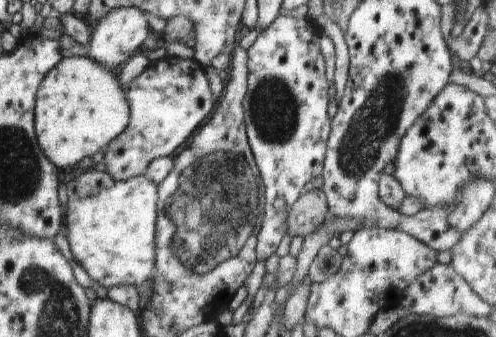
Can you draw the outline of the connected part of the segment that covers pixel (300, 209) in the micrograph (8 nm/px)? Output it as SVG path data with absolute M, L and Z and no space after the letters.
M322 189L302 192L287 214L287 233L292 237L308 236L328 217L327 198Z

